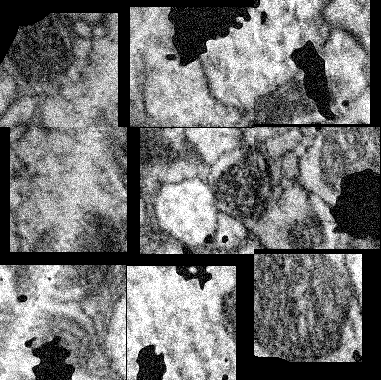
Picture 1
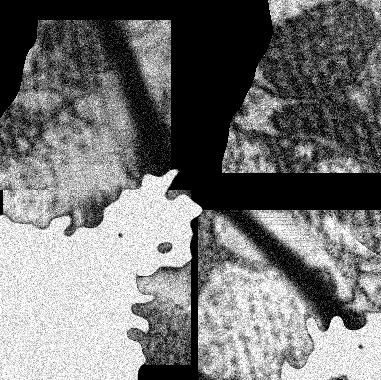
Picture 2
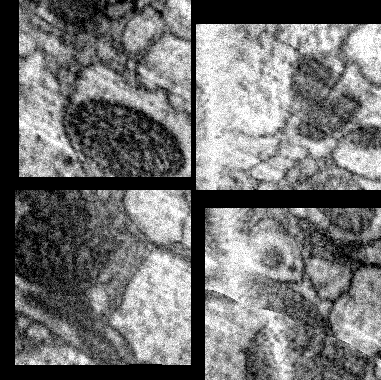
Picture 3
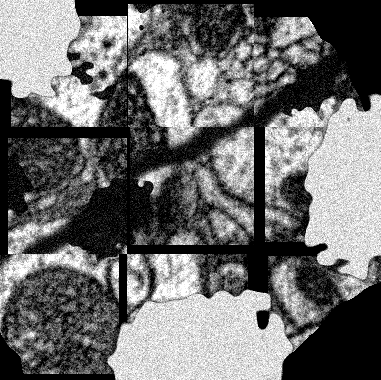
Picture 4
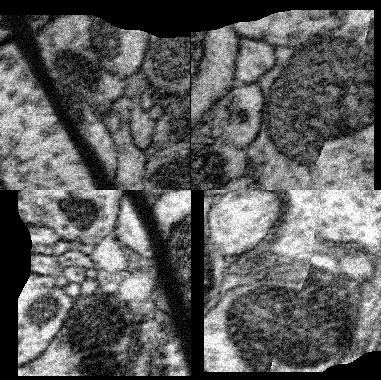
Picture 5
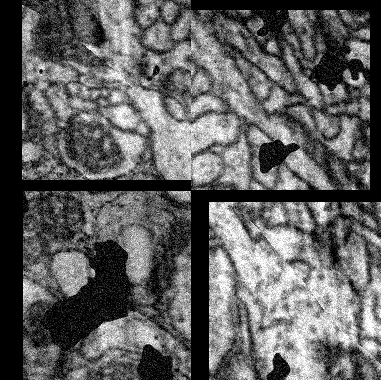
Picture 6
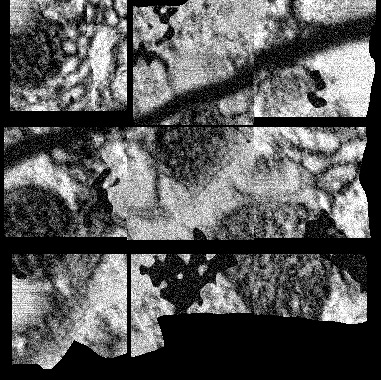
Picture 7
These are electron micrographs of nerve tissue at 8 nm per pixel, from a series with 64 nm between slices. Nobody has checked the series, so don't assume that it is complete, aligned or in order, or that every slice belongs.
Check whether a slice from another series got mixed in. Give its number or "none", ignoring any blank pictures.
6

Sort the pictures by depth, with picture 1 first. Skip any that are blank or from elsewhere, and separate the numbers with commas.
1, 7, 2, 3, 5, 4

